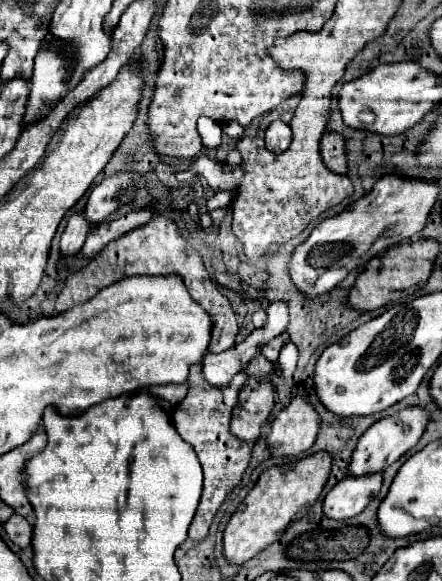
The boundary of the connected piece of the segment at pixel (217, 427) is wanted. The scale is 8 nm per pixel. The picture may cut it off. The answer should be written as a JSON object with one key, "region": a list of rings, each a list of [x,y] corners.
{"region":[[[194,365],[190,369],[188,381],[190,381],[188,395],[182,399],[182,403],[178,403],[172,419],[174,419],[174,427],[180,433],[180,437],[184,441],[188,441],[190,445],[194,445],[198,459],[202,463],[202,469],[204,469],[204,491],[202,491],[202,499],[198,505],[196,517],[190,525],[190,533],[188,533],[190,539],[202,541],[208,535],[210,523],[212,523],[218,507],[224,503],[224,499],[230,495],[230,491],[240,483],[240,479],[250,463],[252,447],[246,441],[240,441],[238,437],[234,437],[230,431],[232,409],[238,399],[238,391],[242,389],[242,385],[246,381],[246,373],[238,373],[234,377],[232,385],[228,385],[228,387],[212,387],[200,375],[200,365]]]}

